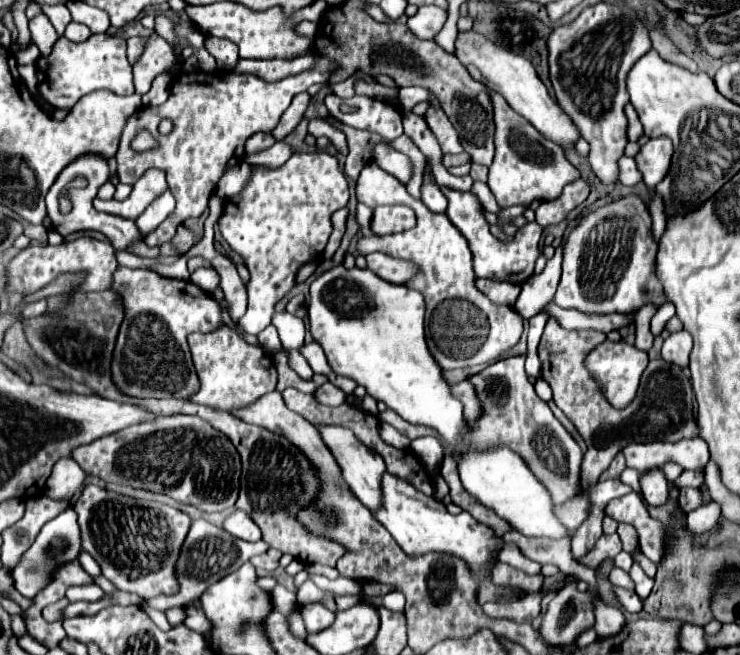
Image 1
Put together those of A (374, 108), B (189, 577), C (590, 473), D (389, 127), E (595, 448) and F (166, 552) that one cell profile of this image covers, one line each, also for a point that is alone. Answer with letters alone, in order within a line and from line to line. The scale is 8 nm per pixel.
A D
B
C E
F

